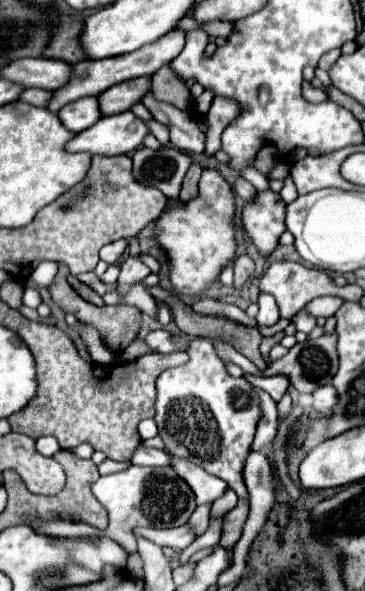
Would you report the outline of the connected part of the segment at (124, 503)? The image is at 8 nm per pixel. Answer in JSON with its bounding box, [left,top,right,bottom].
[29,466,195,554]

